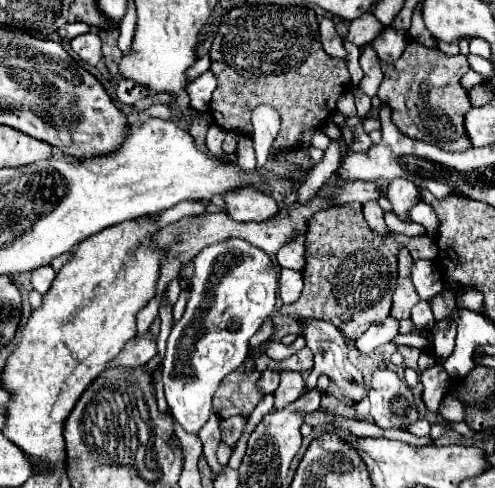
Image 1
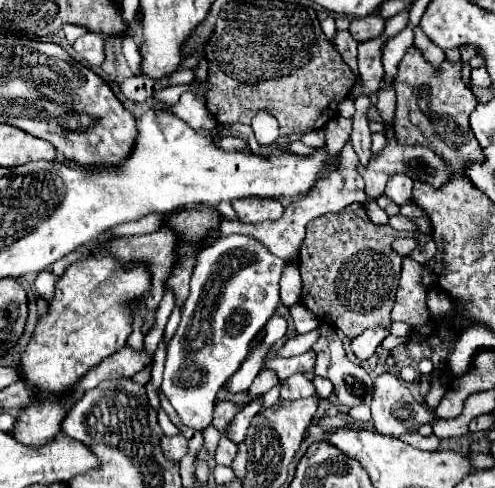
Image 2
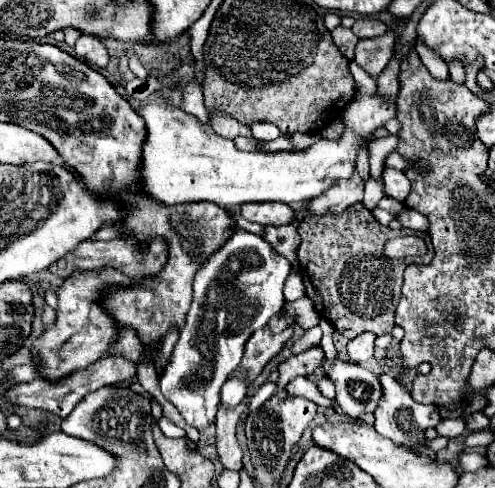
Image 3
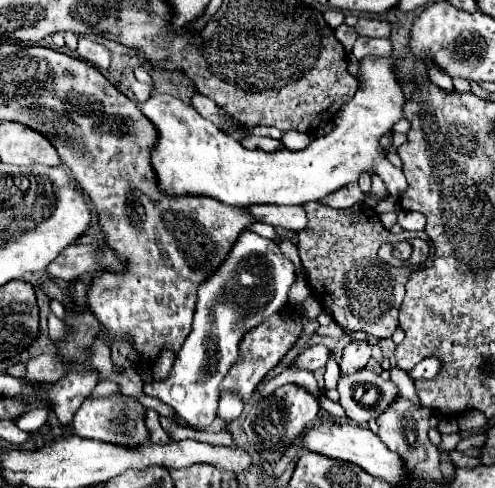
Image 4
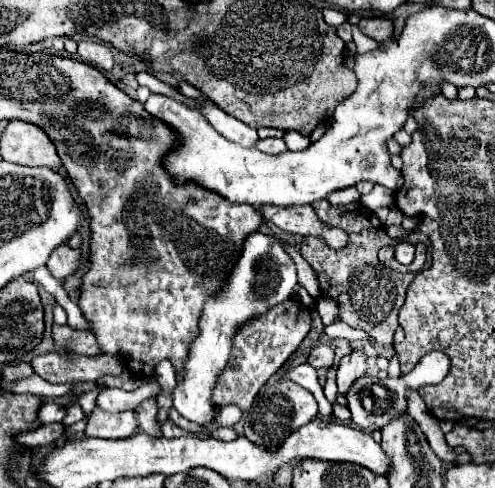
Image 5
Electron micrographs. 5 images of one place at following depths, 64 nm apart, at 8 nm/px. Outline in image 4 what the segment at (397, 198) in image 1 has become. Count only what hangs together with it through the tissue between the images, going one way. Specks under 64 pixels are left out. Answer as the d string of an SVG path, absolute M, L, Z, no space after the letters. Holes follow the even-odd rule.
M366 56L360 60L360 78L362 84L354 98L346 104L342 104L340 112L334 118L334 128L330 134L320 136L310 142L308 148L300 152L292 150L278 150L278 152L264 152L264 150L248 150L244 148L238 140L232 140L226 136L222 130L218 130L210 120L202 118L194 106L184 104L182 100L170 96L170 94L154 94L150 96L140 110L156 124L160 132L160 140L156 142L156 148L152 150L152 164L156 170L156 176L160 180L160 186L168 194L198 194L198 196L210 196L216 198L224 204L230 206L254 206L254 204L306 204L310 200L322 200L326 194L358 182L360 174L378 174L388 192L392 196L400 196L404 192L406 178L402 170L394 168L388 158L386 150L380 146L380 136L392 132L392 126L404 118L404 90L396 74L396 62L398 56L388 56L388 58L376 58L376 56Z

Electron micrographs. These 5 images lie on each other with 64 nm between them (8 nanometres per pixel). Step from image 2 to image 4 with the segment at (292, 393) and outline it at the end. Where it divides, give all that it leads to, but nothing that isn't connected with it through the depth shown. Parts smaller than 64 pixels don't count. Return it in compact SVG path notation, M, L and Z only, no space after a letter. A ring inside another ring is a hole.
M322 396L320 406L322 406L326 412L330 412L332 416L336 416L336 418L346 418L344 408L340 408L340 404L338 404L338 402L332 402L332 400L330 400L330 398L326 398L326 396Z

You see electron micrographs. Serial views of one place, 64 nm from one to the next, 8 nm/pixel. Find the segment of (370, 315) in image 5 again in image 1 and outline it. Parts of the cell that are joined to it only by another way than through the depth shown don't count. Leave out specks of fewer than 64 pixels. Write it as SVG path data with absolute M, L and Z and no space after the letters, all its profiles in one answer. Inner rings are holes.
M346 204L344 208L330 208L328 212L320 212L320 216L312 216L308 222L308 234L306 234L306 264L302 268L304 276L304 290L292 306L283 305L280 313L285 315L304 316L304 318L316 318L334 324L346 338L360 338L372 324L378 324L380 320L390 316L392 308L392 294L398 280L398 250L400 244L432 244L434 240L428 234L422 234L422 238L410 238L404 234L378 234L370 230L370 226L364 220L362 206L360 204Z

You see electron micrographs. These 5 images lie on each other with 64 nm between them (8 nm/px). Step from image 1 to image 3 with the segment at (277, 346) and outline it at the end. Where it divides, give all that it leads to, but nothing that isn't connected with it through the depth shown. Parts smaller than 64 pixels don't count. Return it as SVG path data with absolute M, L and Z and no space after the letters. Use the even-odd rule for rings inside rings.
M319 326L308 329L300 340L292 346L292 354L299 354L314 346L318 346L322 338L322 331Z

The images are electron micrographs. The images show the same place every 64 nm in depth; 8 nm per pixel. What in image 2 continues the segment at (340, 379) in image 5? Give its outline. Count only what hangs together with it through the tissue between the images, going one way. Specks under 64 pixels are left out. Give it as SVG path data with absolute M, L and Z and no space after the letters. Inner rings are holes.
M372 328L372 330L366 330L360 336L356 336L352 340L350 348L352 348L352 352L354 352L354 356L358 360L368 360L376 352L376 348L380 346L380 342L386 336L388 336L388 330L384 330L384 328Z

